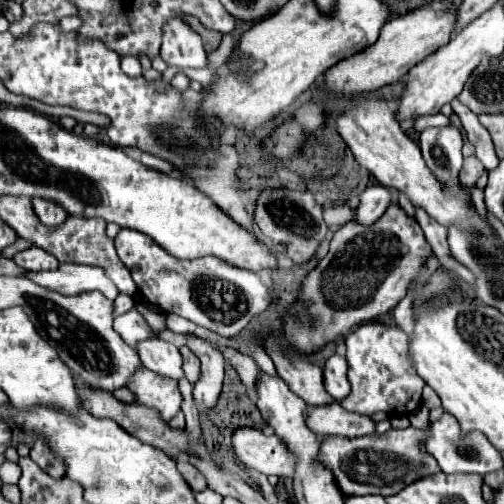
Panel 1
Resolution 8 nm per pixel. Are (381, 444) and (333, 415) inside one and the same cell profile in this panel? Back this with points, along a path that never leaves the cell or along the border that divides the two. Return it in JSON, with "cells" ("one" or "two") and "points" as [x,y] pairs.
{"cells":"two","points":[[321,436],[340,436],[347,438],[356,438],[363,437],[364,435],[373,435],[375,432]]}

